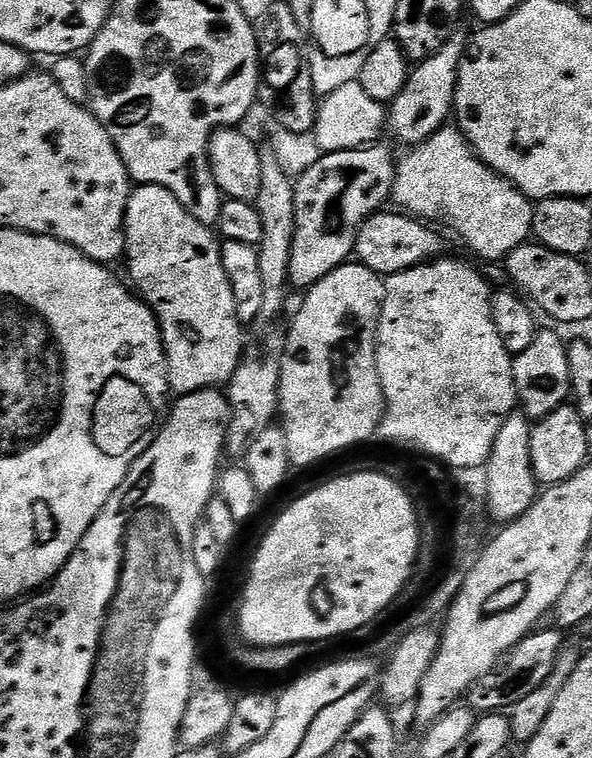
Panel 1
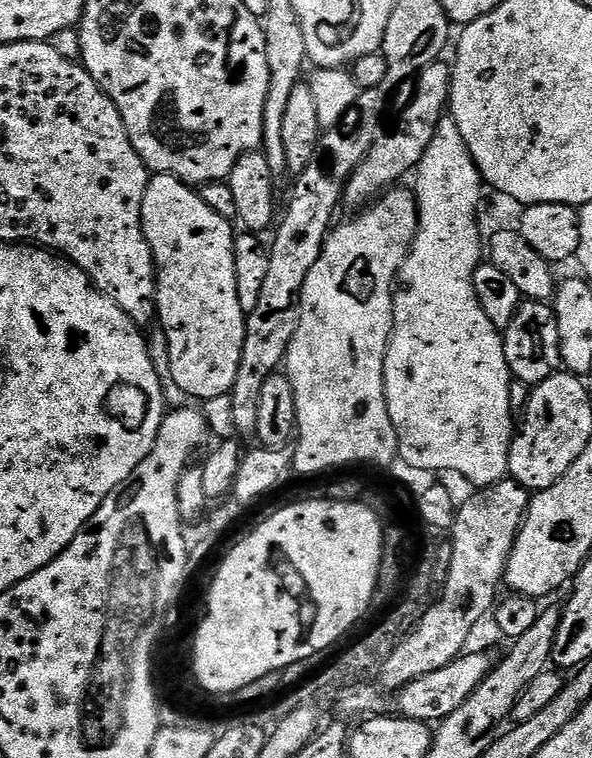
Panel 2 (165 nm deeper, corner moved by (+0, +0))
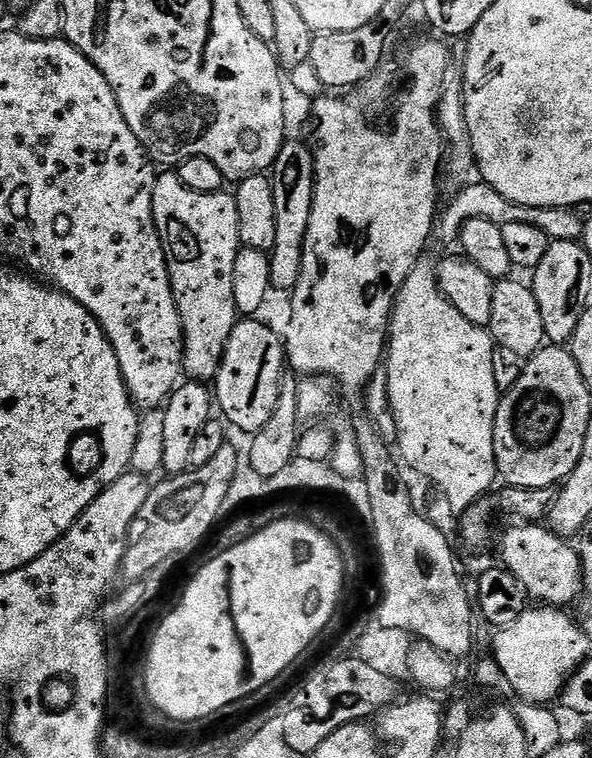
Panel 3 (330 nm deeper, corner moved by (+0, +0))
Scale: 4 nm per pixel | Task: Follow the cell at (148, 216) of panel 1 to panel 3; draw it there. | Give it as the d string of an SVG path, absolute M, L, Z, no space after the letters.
M164 170L159 173L154 182L154 222L160 235L160 241L166 254L168 273L170 274L170 286L174 290L174 302L178 306L178 314L182 318L182 330L184 331L184 371L183 375L189 381L212 382L215 381L220 363L226 350L226 342L234 330L238 319L238 313L234 306L234 258L238 258L242 247L238 234L238 206L235 195L231 191L215 192L214 194L198 194L198 190L190 190L180 181L179 175L172 170Z

